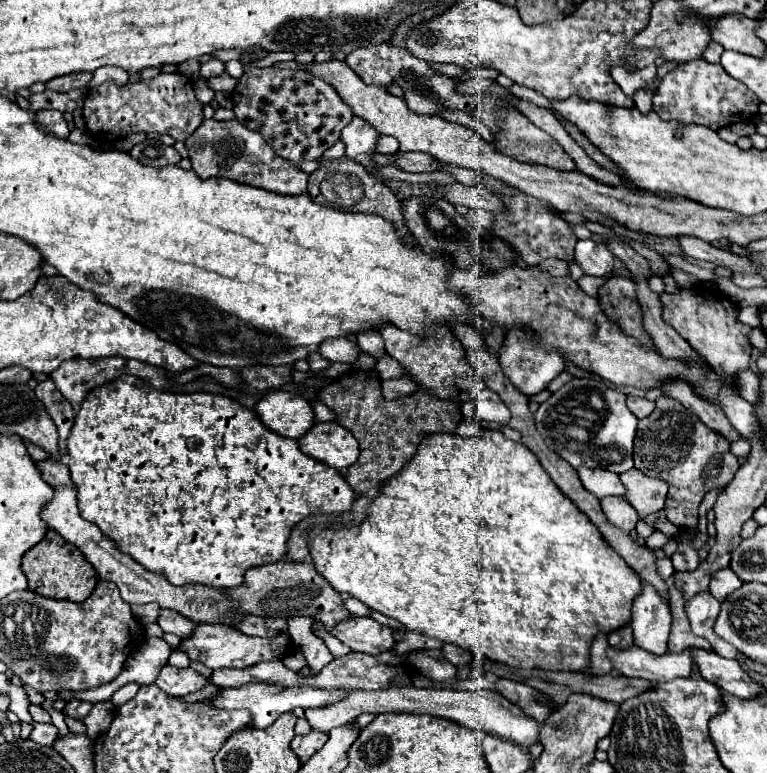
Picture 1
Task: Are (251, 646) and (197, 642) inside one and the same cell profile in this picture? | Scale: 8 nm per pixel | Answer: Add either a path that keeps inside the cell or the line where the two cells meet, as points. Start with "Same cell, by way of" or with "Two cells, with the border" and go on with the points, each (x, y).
Same cell, by way of (225, 638), (205, 642)

